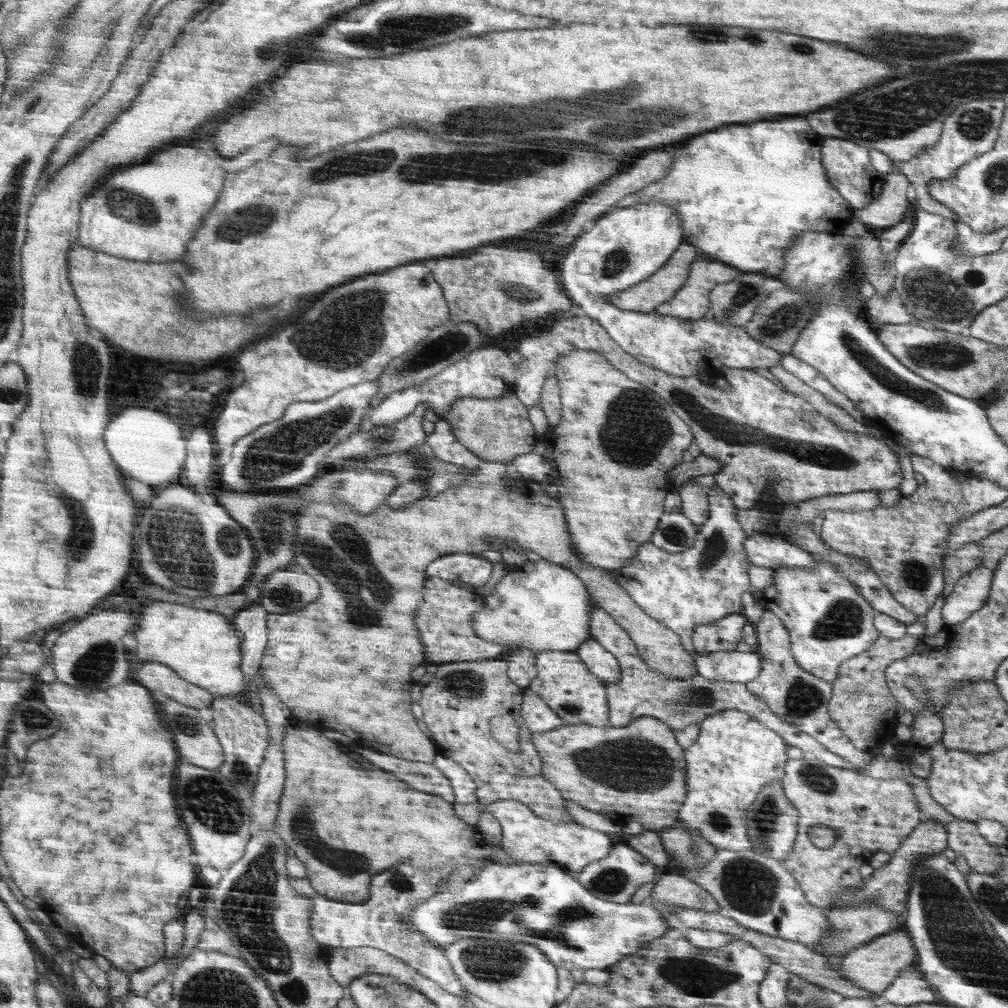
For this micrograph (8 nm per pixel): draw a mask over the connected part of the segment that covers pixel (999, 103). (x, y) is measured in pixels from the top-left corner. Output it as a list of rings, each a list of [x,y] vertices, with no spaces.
[[[972,98],[972,100],[968,100],[958,106],[946,118],[940,140],[936,144],[927,146],[927,149],[922,154],[916,155],[914,158],[898,165],[899,174],[908,179],[918,197],[914,203],[915,208],[944,216],[957,224],[958,213],[931,196],[929,192],[930,184],[934,180],[942,182],[942,180],[952,178],[964,164],[970,162],[976,156],[990,152],[997,142],[998,134],[1001,132],[1000,128],[1004,116],[1005,101],[1002,99]]]

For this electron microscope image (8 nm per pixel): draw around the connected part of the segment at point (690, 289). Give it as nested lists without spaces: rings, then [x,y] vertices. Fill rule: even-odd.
[[[702,256],[694,259],[690,276],[682,285],[682,290],[674,298],[656,307],[662,315],[678,316],[682,319],[701,319],[710,307],[712,290],[717,284],[734,280],[742,272],[722,261]]]

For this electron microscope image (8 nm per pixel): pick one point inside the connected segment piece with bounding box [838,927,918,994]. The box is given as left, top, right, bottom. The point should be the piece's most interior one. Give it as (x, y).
(873, 967)

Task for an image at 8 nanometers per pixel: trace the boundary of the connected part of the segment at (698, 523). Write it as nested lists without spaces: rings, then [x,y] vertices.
[[[690,479],[677,489],[682,500],[680,511],[684,516],[688,516],[688,520],[694,524],[696,531],[700,531],[708,520],[710,512],[706,487]]]

